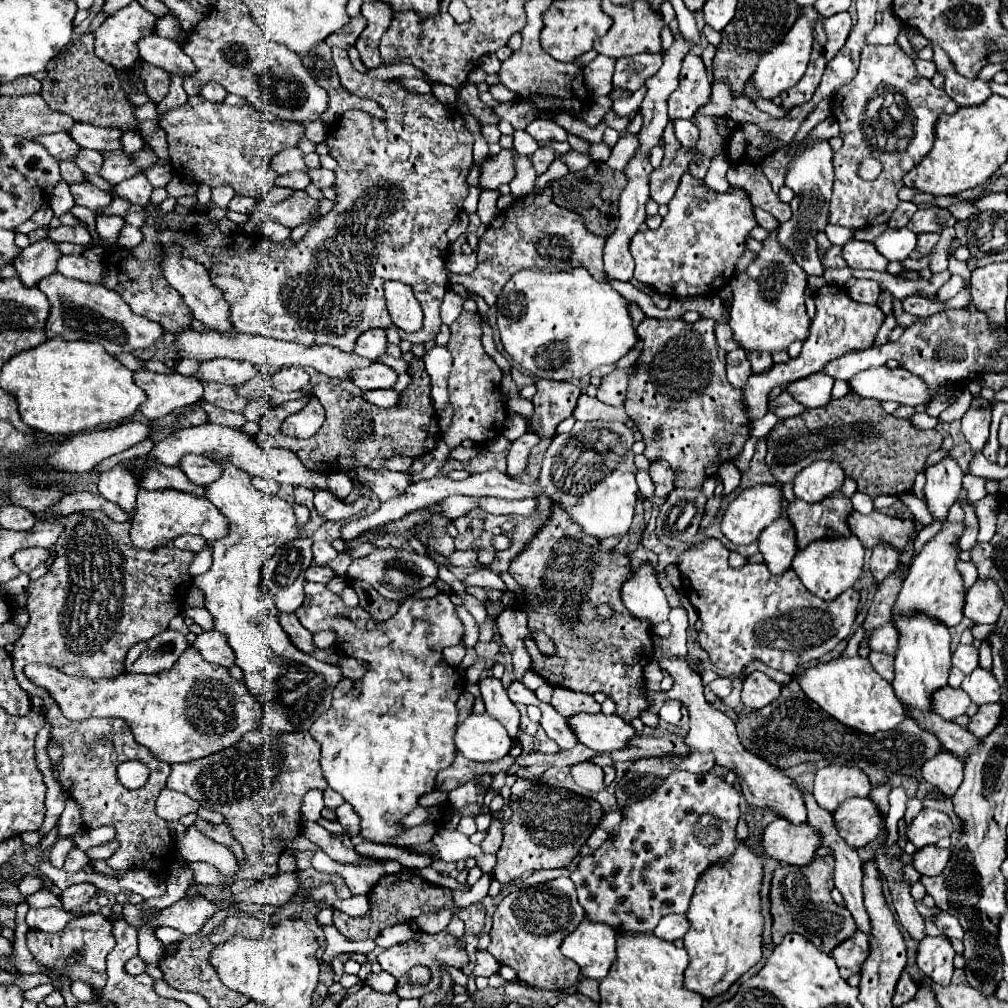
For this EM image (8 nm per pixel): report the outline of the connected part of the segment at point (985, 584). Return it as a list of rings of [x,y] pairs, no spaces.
[[[977,580],[967,592],[965,616],[975,624],[997,624],[1003,610],[1003,598],[995,582]]]

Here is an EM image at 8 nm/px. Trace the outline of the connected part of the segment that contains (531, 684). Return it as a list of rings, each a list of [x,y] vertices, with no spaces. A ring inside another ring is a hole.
[[[529,670],[525,676],[523,676],[523,680],[521,680],[527,688],[531,688],[531,690],[537,690],[539,686],[545,686],[547,682],[545,682],[545,678],[541,678],[541,674],[533,674],[533,670]]]

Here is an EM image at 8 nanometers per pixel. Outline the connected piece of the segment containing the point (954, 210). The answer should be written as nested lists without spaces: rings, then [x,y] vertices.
[[[953,204],[953,206],[949,206],[949,210],[951,210],[951,214],[953,214],[957,220],[965,220],[965,218],[969,218],[971,214],[977,214],[977,208],[973,208],[973,206],[969,206],[969,204]]]

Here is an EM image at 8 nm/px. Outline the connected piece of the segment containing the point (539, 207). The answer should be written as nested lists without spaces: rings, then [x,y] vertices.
[[[547,184],[541,190],[541,194],[531,192],[515,200],[509,208],[501,210],[481,236],[475,272],[467,276],[449,272],[451,284],[463,284],[469,292],[485,298],[489,306],[495,306],[505,282],[509,282],[511,274],[519,270],[531,270],[531,268],[571,270],[583,266],[589,270],[593,278],[605,282],[605,270],[603,270],[605,238],[585,230],[583,218],[571,210],[559,208],[551,200],[551,196],[553,196],[551,184]]]

